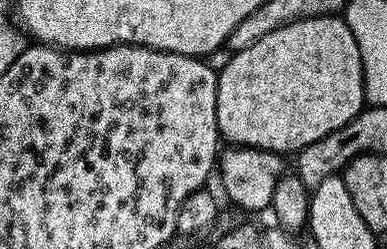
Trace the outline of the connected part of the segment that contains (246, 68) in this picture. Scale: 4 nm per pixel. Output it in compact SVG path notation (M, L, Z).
M321 16L297 20L269 36L261 36L257 44L234 51L231 59L218 71L217 124L219 137L232 146L252 146L258 150L298 152L313 140L337 132L364 109L363 65L357 40L346 21L339 16Z

